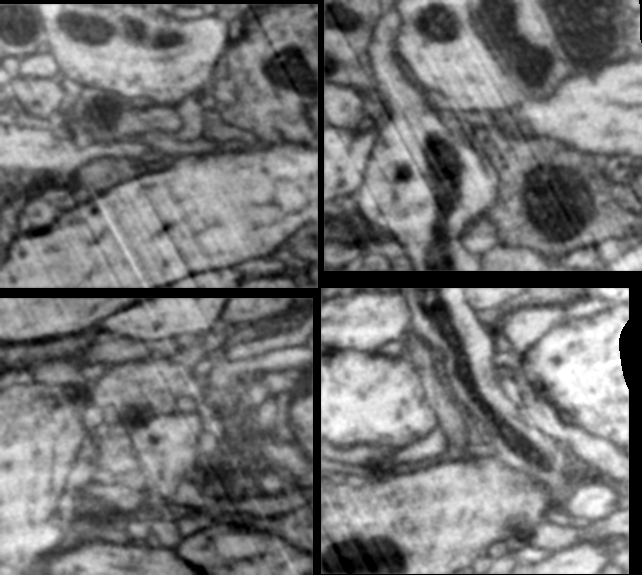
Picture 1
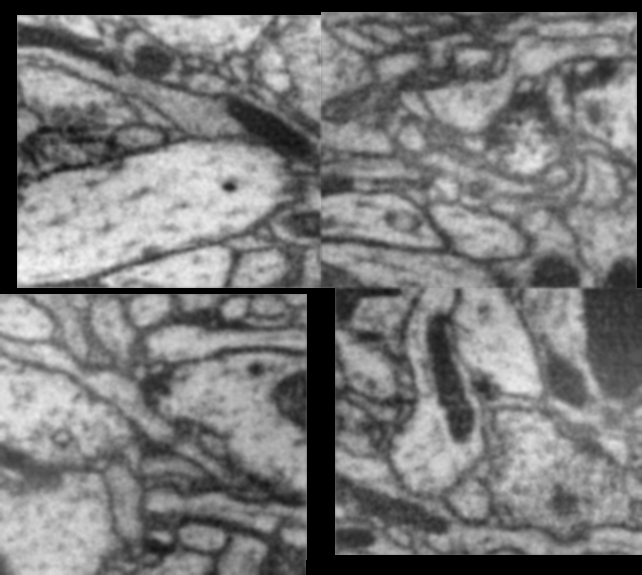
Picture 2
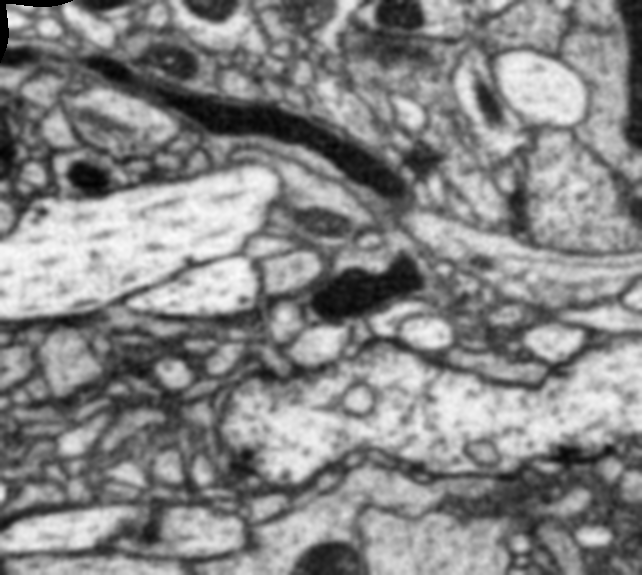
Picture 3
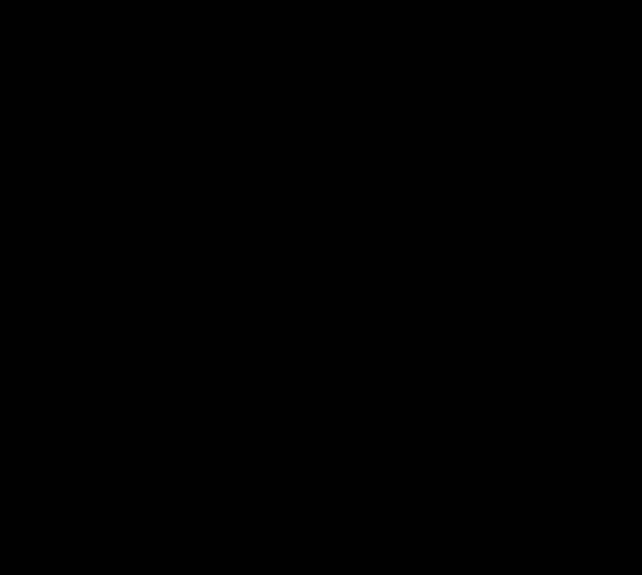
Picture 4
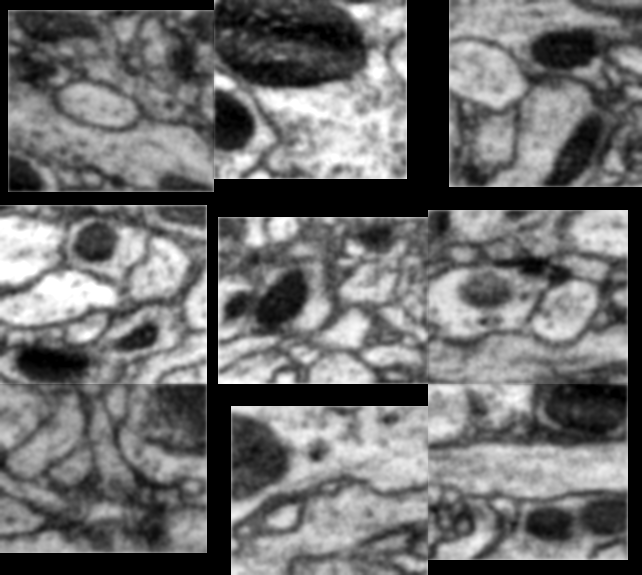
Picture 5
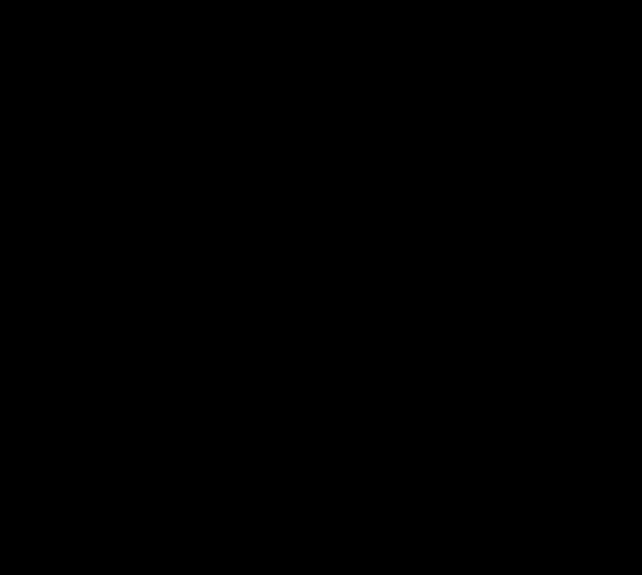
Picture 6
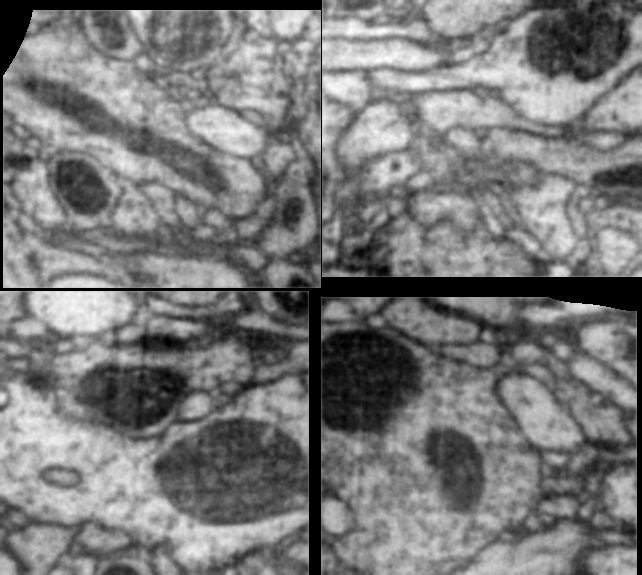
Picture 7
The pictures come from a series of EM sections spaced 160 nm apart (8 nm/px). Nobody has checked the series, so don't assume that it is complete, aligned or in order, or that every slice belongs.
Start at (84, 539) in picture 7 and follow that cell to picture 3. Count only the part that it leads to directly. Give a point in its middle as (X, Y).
(168, 467)

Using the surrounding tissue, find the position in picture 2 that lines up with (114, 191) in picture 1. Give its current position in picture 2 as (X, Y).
(148, 149)

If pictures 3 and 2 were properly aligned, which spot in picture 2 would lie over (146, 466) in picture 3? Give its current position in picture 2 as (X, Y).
(378, 158)

